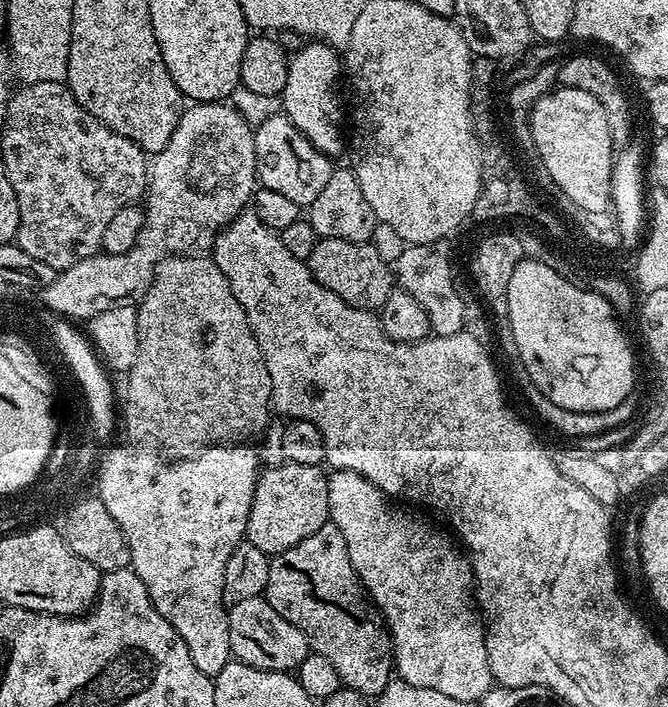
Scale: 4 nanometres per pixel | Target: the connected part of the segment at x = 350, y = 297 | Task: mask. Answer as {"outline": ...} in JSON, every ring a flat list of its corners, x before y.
{"outline":[[320,238,306,263,318,283,355,308,378,310,394,290,393,269,378,256,371,242,355,244,342,242,342,238]]}

